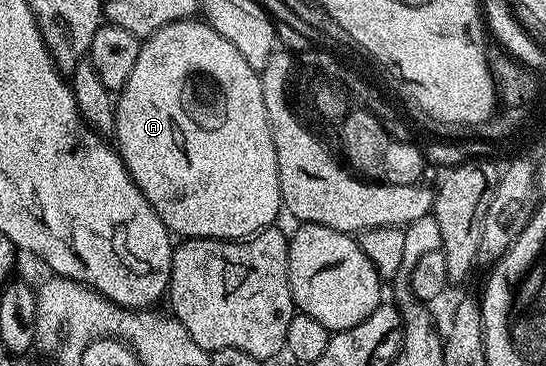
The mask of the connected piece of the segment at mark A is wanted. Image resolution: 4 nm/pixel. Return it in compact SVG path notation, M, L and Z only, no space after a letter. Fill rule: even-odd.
M195 18L178 20L176 23L168 24L164 28L158 29L153 35L145 38L140 45L140 52L138 53L138 61L134 65L133 72L130 73L130 81L126 81L126 85L120 92L116 99L116 129L114 132L114 146L120 152L122 161L126 165L126 169L130 173L130 177L134 181L134 185L138 185L138 189L142 189L142 193L146 197L146 201L150 201L150 205L154 209L154 213L158 213L158 217L162 217L162 221L168 226L168 230L172 232L173 236L183 237L184 239L223 239L225 241L239 241L241 239L249 238L265 231L266 228L273 226L277 222L276 218L282 215L282 204L280 201L280 182L278 181L278 157L274 153L274 137L272 136L272 126L266 117L266 101L262 98L262 87L260 81L260 74L256 72L253 67L245 60L243 60L242 53L235 49L230 41L226 41L220 33L213 27L209 26L207 22L199 21L196 23Z

